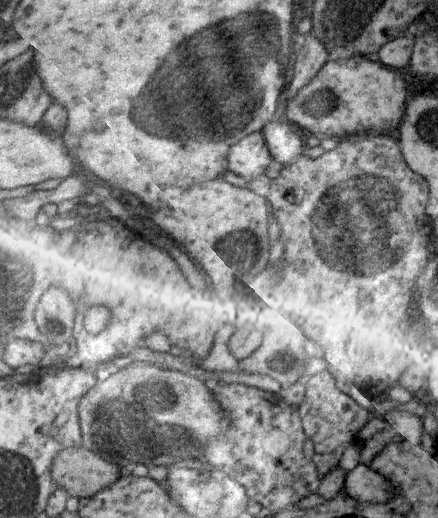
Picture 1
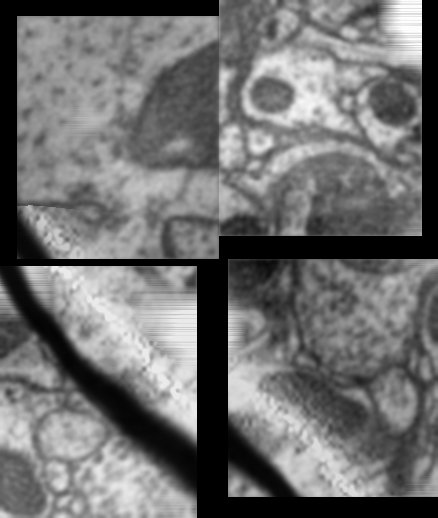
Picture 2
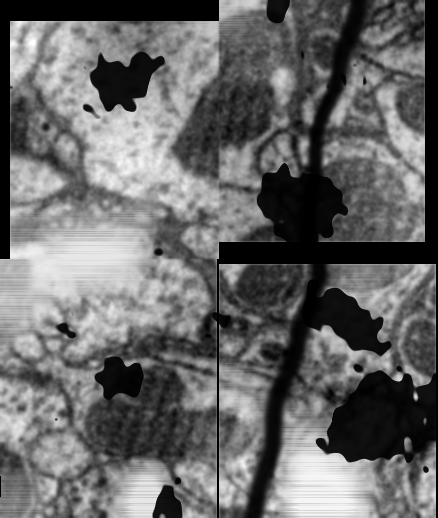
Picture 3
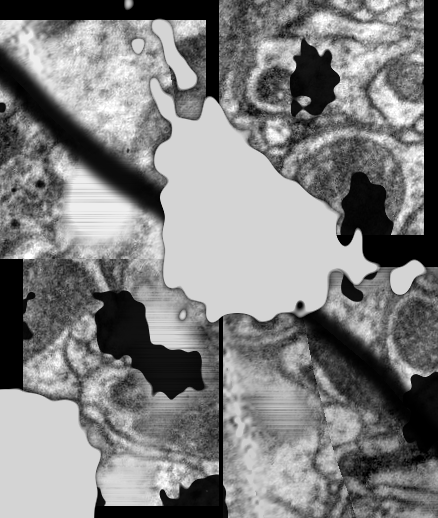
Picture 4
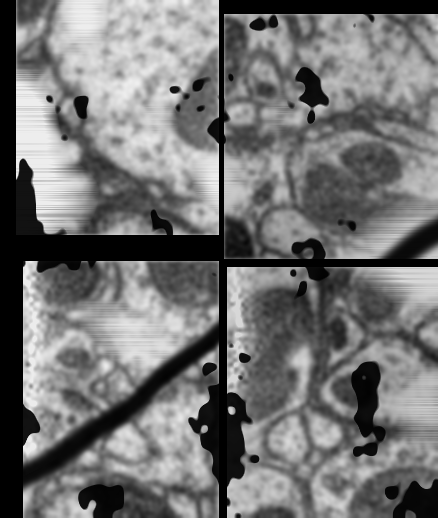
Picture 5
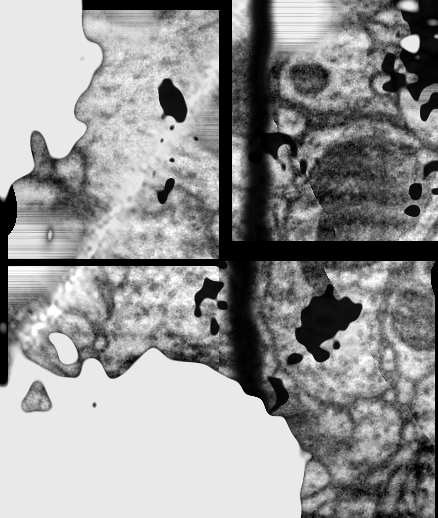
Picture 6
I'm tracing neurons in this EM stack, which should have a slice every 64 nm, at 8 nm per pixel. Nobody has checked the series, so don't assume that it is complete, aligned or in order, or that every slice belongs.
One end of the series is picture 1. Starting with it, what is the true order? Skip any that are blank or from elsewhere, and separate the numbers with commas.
1, 5, 3, 6, 2, 4

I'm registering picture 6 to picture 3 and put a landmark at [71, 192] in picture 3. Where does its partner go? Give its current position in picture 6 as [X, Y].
[76, 202]

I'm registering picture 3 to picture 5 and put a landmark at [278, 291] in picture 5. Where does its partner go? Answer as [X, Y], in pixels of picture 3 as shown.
[260, 12]

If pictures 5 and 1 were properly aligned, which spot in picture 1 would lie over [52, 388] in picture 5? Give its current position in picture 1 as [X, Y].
[258, 387]

